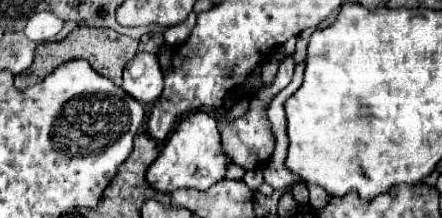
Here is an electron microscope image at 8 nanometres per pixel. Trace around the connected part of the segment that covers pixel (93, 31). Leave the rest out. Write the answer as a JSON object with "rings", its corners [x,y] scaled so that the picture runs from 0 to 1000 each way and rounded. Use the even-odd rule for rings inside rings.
{"rings":[[[172,119],[145,183],[136,193],[100,193],[81,220],[81,257],[77,257],[77,284],[72,303],[50,330],[36,376],[41,376],[41,404],[59,404],[59,394],[77,394],[86,376],[95,376],[100,349],[109,349],[113,330],[122,330],[136,294],[154,284],[154,275],[167,275],[167,266],[190,266],[199,275],[213,321],[231,330],[231,349],[249,358],[262,394],[276,385],[276,321],[281,303],[290,294],[290,275],[303,266],[308,248],[308,193],[290,165],[276,165],[276,156],[262,156],[262,147],[249,147],[240,128],[204,128],[204,119]]]}

